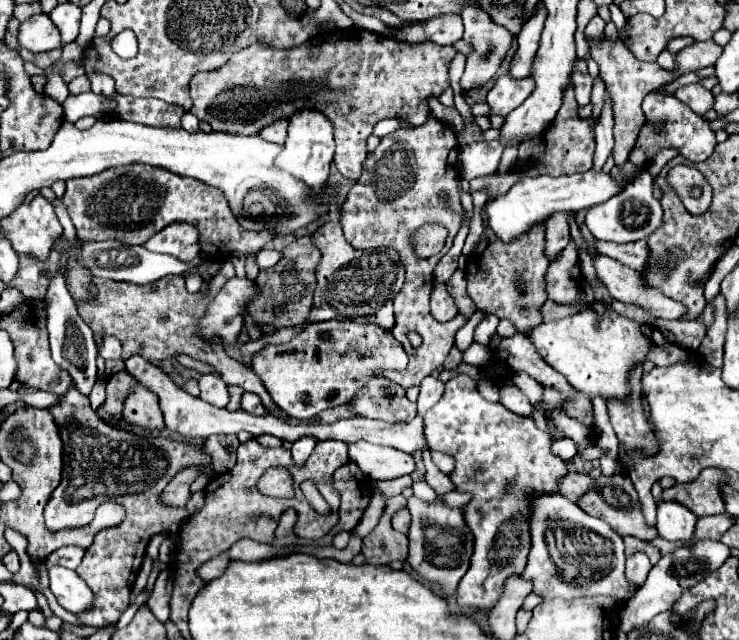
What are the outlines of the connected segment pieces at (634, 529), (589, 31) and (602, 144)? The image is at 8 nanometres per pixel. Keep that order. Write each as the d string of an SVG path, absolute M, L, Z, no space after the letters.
M612 475L612 477L608 477L606 483L596 481L594 483L594 489L588 491L588 495L584 495L584 499L580 499L578 507L582 507L592 517L602 517L622 537L624 535L632 535L632 537L648 539L648 541L656 539L656 529L654 527L648 527L644 523L640 501L638 501L636 489L634 489L632 481L628 479L628 475Z
M594 17L594 19L590 19L584 35L586 35L586 37L592 37L592 39L600 39L600 35L604 33L604 25L606 25L606 23L604 23L600 17Z
M606 93L604 97L604 107L596 125L596 157L594 157L594 169L600 171L612 153L614 147L614 137L612 137L612 127L614 127L614 113L612 113L612 99Z

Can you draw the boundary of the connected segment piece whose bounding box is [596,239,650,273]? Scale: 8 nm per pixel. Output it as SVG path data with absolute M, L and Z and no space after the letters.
M596 241L596 249L600 255L608 255L640 273L644 273L648 269L648 257L650 257L650 249L648 249L648 241L636 241L636 243L604 243L604 241Z

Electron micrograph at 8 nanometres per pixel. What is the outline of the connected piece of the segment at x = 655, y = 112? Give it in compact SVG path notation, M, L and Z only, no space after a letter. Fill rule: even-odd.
M648 93L644 103L642 103L642 111L648 117L650 125L644 125L640 129L638 141L636 141L636 149L630 155L630 161L636 167L646 167L646 161L652 159L652 155L656 151L660 151L662 147L676 147L686 159L700 163L706 161L714 147L716 147L716 139L714 139L714 131L710 129L708 121L704 121L704 117L696 115L688 105L684 105L682 101L678 101L674 95L662 95L662 93ZM664 121L664 129L660 133L654 131L654 123Z

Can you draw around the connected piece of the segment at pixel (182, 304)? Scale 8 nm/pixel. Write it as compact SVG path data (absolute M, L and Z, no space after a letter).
M230 261L224 263L220 273L210 281L208 295L202 293L188 293L184 287L184 277L168 275L164 279L158 279L150 285L136 285L136 283L124 283L124 281L108 281L96 277L94 283L98 285L98 297L94 301L82 301L78 305L80 317L86 321L86 325L94 331L94 337L108 337L114 335L122 341L122 359L128 359L132 355L140 355L150 363L174 357L176 353L186 353L198 361L210 363L222 377L226 385L240 385L244 391L256 393L268 411L276 417L284 415L284 411L278 411L276 405L272 405L268 391L262 387L260 379L254 375L254 371L248 365L242 365L234 359L230 359L224 353L224 347L220 343L204 345L196 337L196 321L204 315L208 301L224 287L228 279L234 277L234 267Z

